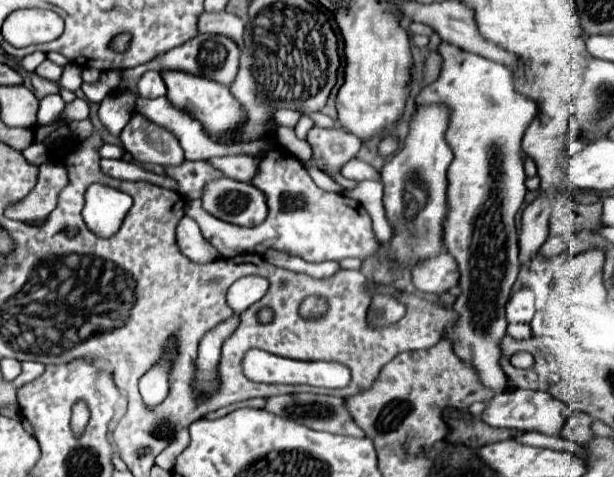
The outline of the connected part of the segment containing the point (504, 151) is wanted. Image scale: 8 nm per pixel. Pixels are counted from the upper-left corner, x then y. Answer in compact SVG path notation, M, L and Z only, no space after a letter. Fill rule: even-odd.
M449 43L439 45L439 55L443 57L441 73L437 81L419 93L417 103L443 101L453 109L447 143L455 159L447 171L449 213L443 221L443 243L445 251L451 253L459 265L461 293L451 305L459 317L445 327L443 339L449 339L453 343L453 353L473 367L487 389L495 391L495 395L485 401L487 407L481 413L487 425L561 435L571 409L545 391L509 389L509 377L499 363L501 339L507 329L505 305L521 265L517 259L515 227L515 215L527 191L521 139L537 115L537 105L515 93L511 71L505 69L505 65Z

